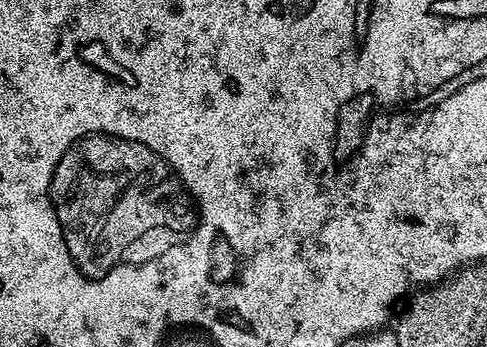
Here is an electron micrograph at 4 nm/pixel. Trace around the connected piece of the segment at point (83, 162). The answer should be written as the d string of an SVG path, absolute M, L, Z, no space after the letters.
M85 130L85 134L69 138L69 142L65 142L65 150L57 154L53 170L49 170L45 198L49 198L49 210L53 210L53 222L57 222L57 230L61 230L63 244L67 244L67 252L71 252L69 266L73 266L73 270L77 270L77 278L81 278L81 282L89 282L89 286L105 282L105 278L109 278L109 274L117 274L117 270L145 270L145 266L161 262L169 250L181 250L185 242L193 242L193 238L197 238L197 230L205 226L205 202L193 194L193 186L189 186L189 182L185 182L185 174L173 166L173 158L169 158L169 154L161 154L161 150L157 150L157 146L149 146L149 142L141 143L141 138L129 138L129 134L117 134L117 130Z

